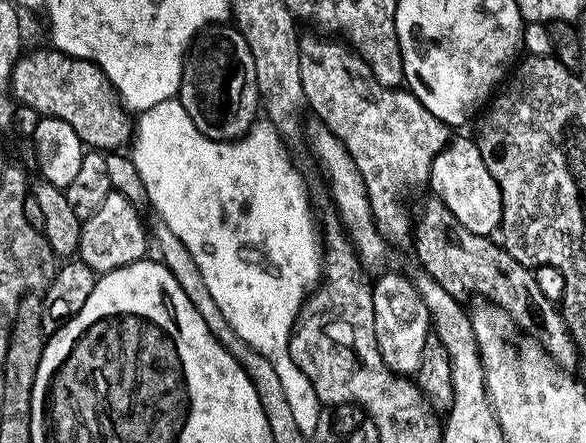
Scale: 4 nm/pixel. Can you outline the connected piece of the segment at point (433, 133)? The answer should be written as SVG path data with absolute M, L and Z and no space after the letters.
M314 33L315 35L304 34L299 41L299 60L301 61L301 89L305 89L305 97L307 98L307 107L312 111L314 118L318 122L324 123L326 127L334 135L339 138L341 145L345 147L349 153L349 157L353 157L353 165L357 165L357 173L361 173L361 177L365 183L367 190L367 200L371 206L371 212L375 218L375 224L379 230L380 235L387 240L388 244L403 247L412 242L413 239L413 215L407 212L407 207L403 202L407 199L407 194L410 193L414 187L428 186L431 177L431 166L437 157L437 153L441 153L447 148L449 140L452 138L452 128L447 124L441 122L437 117L433 117L433 113L429 113L429 109L425 109L425 105L421 105L419 98L406 89L397 87L386 87L381 85L381 81L377 81L377 77L373 77L373 73L369 69L369 65L353 50L346 42L340 41L335 37L324 37L322 34Z

